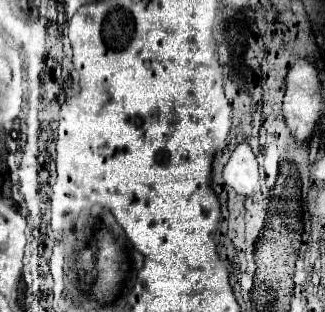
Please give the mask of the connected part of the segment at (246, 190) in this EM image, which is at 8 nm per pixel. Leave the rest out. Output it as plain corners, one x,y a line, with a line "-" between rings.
240,142
224,166
224,182
242,196
250,196
260,190
258,160
248,142

